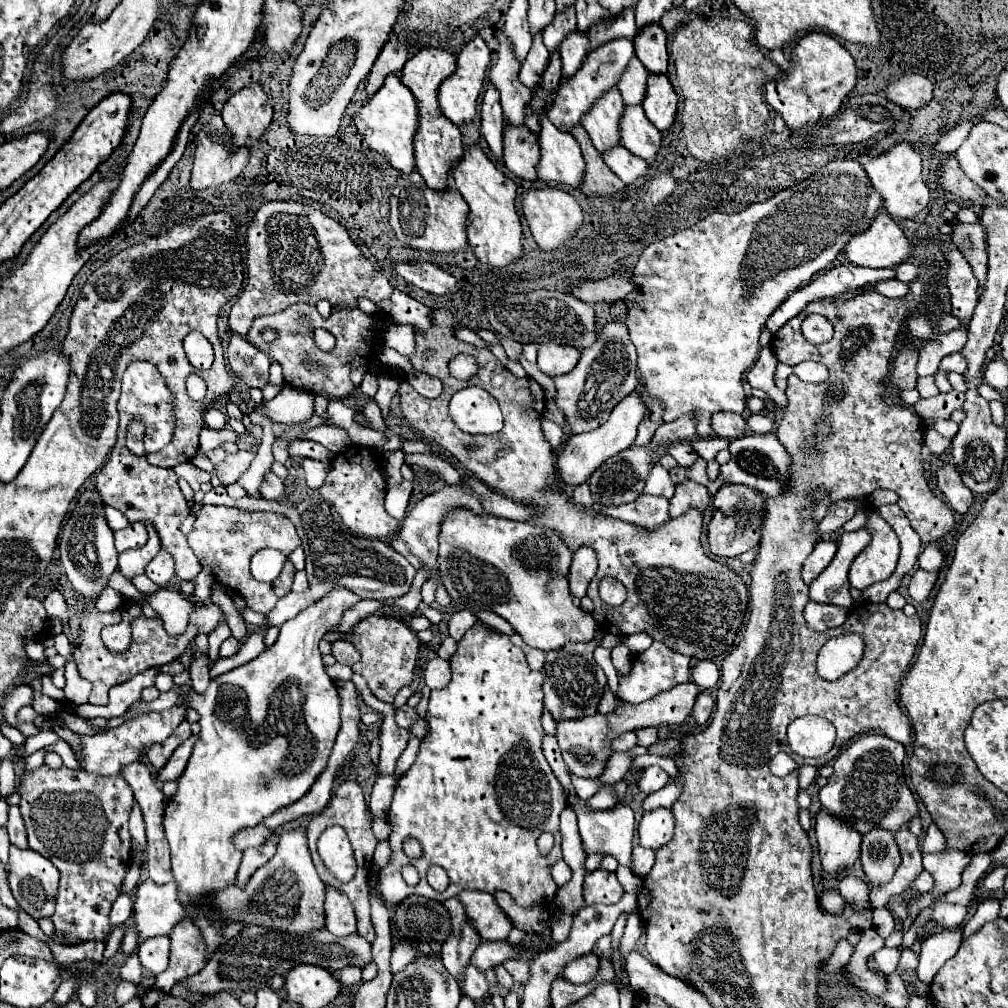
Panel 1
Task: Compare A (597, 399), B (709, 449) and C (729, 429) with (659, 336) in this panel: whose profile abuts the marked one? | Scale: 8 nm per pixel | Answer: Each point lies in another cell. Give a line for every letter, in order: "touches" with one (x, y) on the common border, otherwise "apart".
A: touches (635, 350)
B: touches (705, 437)
C: touches (716, 413)

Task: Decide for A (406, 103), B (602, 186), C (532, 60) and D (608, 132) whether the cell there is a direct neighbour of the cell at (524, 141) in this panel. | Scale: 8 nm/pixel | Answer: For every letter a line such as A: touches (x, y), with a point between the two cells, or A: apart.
A: apart
B: apart
C: apart
D: apart

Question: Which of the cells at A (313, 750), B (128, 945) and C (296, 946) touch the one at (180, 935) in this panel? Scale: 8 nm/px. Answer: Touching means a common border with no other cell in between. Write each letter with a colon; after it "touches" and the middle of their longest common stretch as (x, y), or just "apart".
A: touches (200, 935)
B: apart
C: touches (197, 972)

